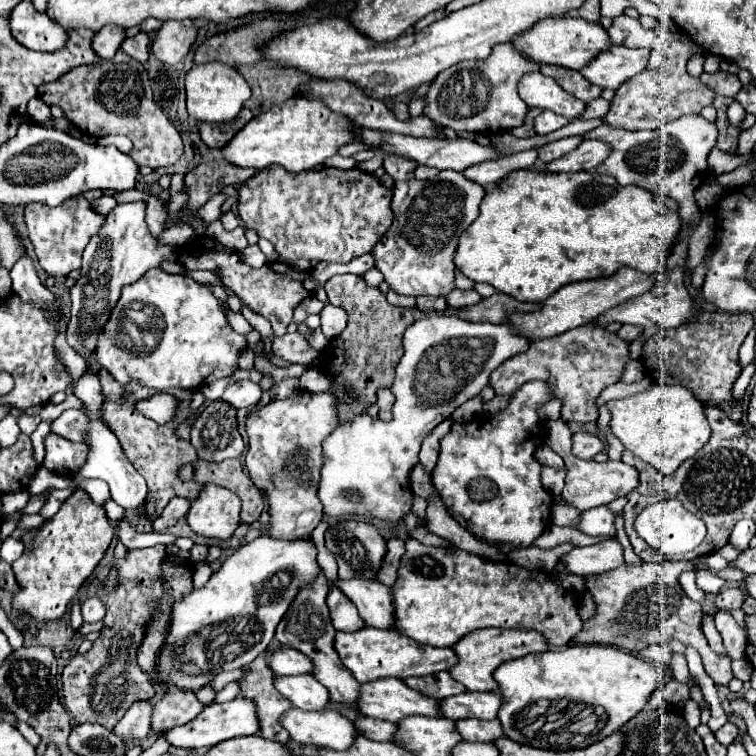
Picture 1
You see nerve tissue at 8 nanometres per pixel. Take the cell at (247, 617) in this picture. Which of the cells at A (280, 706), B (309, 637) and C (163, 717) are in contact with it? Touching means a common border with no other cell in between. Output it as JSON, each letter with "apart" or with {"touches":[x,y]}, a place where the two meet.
{"A":{"touches":[253,660]},"B":{"touches":[292,601]},"C":{"touches":[182,689]}}

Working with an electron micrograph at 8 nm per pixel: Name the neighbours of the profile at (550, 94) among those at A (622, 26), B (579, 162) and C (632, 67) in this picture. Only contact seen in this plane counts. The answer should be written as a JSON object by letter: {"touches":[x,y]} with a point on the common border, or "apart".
{"A":"apart","B":"apart","C":"apart"}

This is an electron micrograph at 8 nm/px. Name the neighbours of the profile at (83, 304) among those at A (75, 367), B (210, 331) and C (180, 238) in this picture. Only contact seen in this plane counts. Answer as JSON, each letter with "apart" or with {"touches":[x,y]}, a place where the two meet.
{"A":{"touches":[70,345]},"B":{"touches":[118,301]},"C":{"touches":[168,243]}}

